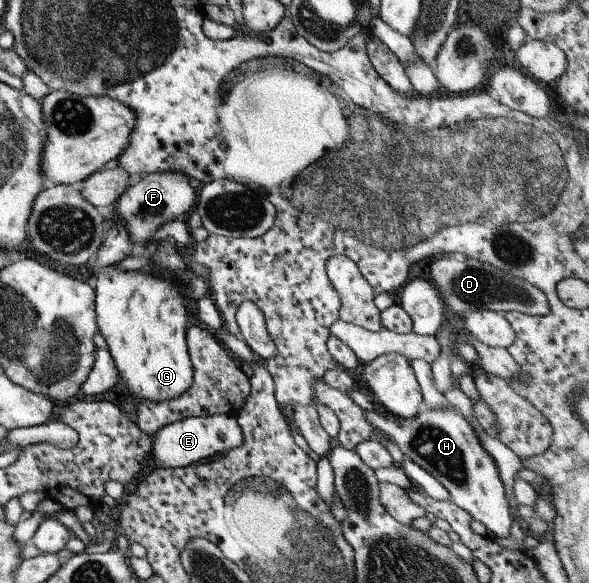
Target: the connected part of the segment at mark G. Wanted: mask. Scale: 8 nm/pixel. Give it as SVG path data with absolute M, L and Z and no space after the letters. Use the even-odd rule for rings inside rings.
M116 264L99 268L94 273L94 306L97 332L104 338L118 376L131 395L140 401L160 402L177 397L190 386L193 374L185 343L186 306L170 280L159 277L152 267L138 271L120 270Z

